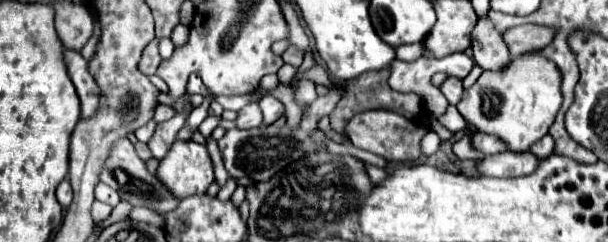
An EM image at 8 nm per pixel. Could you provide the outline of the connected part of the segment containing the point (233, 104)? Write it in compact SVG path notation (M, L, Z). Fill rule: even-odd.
M250 93L250 95L242 95L242 97L216 97L216 101L218 101L224 109L238 111L238 109L242 109L242 105L246 105L246 103L250 101L252 95L254 95L254 93Z

